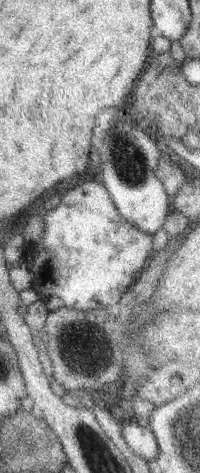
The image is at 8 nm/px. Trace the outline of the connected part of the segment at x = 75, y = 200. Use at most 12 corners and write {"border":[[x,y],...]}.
{"border":[[98,178],[27,245],[31,287],[70,309],[116,303],[153,236]]}

